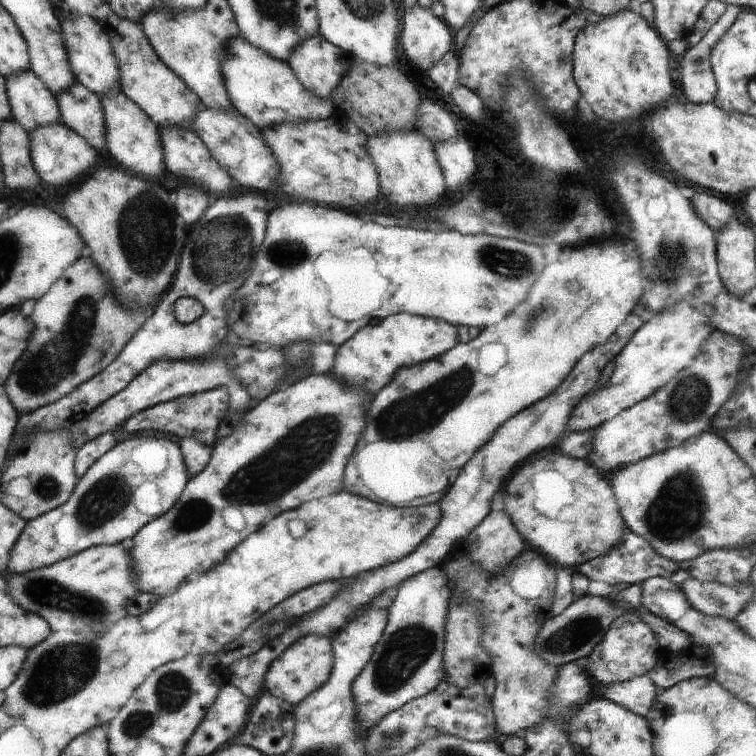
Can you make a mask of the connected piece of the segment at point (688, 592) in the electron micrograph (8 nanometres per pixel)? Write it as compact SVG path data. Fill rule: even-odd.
M691 577L680 585L688 602L702 614L734 621L754 594L752 579L735 587Z

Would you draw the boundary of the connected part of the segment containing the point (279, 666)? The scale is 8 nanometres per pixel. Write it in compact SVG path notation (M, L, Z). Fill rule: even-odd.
M309 634L294 641L280 657L269 665L266 688L270 694L296 706L300 701L328 682L333 667L333 648L329 635Z

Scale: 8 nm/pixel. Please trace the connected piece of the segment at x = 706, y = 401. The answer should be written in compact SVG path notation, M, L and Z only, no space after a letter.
M714 331L710 346L704 346L693 364L681 370L668 385L594 429L593 451L588 461L611 478L625 466L676 448L689 438L708 431L710 420L725 406L726 400L732 396L732 388L738 382L742 364L740 350L740 339L736 335Z

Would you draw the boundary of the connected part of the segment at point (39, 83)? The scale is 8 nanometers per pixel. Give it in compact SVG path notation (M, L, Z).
M33 69L18 73L9 79L9 95L13 118L33 134L40 126L62 121L57 94Z

